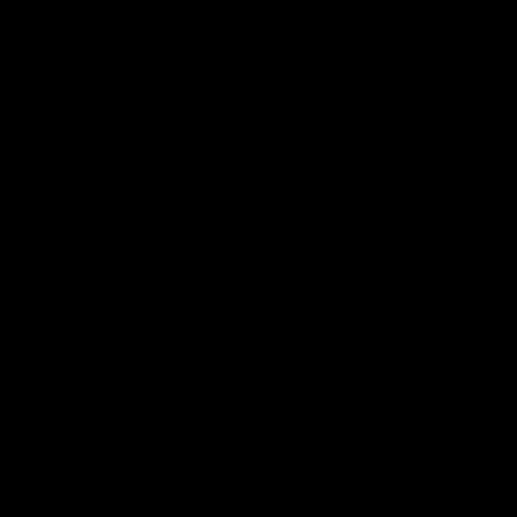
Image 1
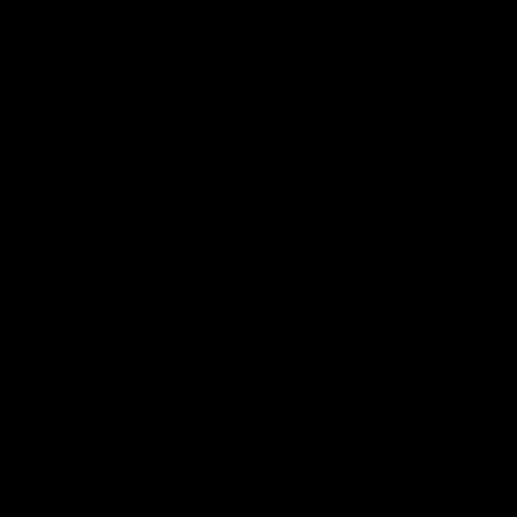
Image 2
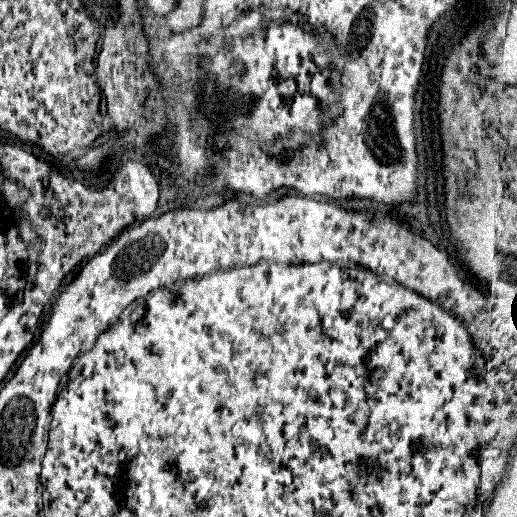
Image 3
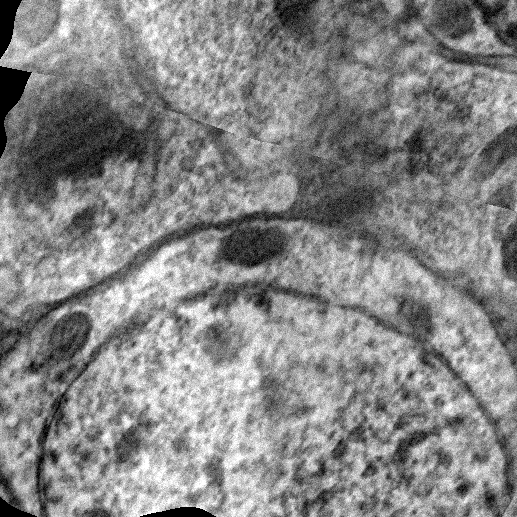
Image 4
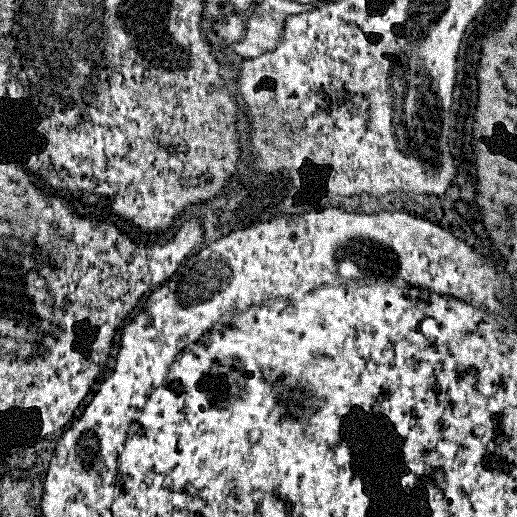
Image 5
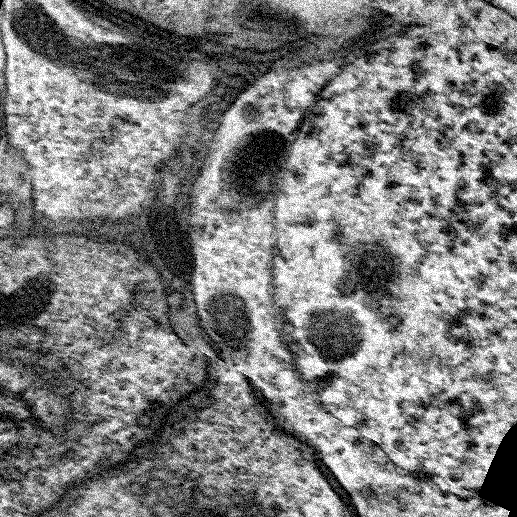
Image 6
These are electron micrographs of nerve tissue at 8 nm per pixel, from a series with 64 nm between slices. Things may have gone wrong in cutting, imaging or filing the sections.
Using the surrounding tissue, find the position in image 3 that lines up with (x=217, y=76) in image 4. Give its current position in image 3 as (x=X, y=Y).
(x=70, y=108)

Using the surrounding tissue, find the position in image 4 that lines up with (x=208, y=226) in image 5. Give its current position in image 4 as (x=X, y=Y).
(x=290, y=200)

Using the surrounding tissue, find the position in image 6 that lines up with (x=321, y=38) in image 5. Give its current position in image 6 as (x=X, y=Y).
(x=35, y=139)

